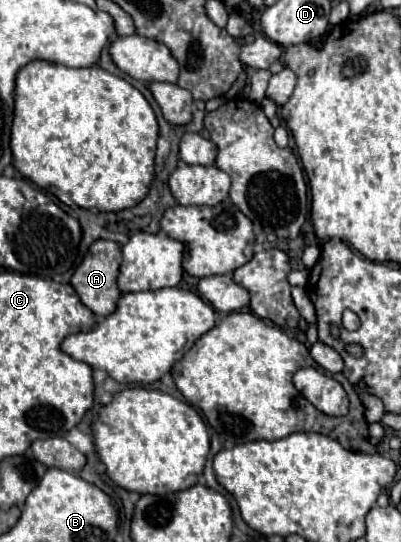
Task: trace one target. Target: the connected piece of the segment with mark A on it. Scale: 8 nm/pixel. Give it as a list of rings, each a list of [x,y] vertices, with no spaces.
[[[97,239],[89,251],[85,253],[81,265],[75,269],[73,277],[71,277],[71,285],[77,291],[81,303],[91,309],[97,317],[107,317],[109,313],[115,311],[115,303],[121,295],[119,287],[117,287],[117,273],[119,273],[119,265],[121,265],[121,249],[115,241],[105,241],[105,239]]]

